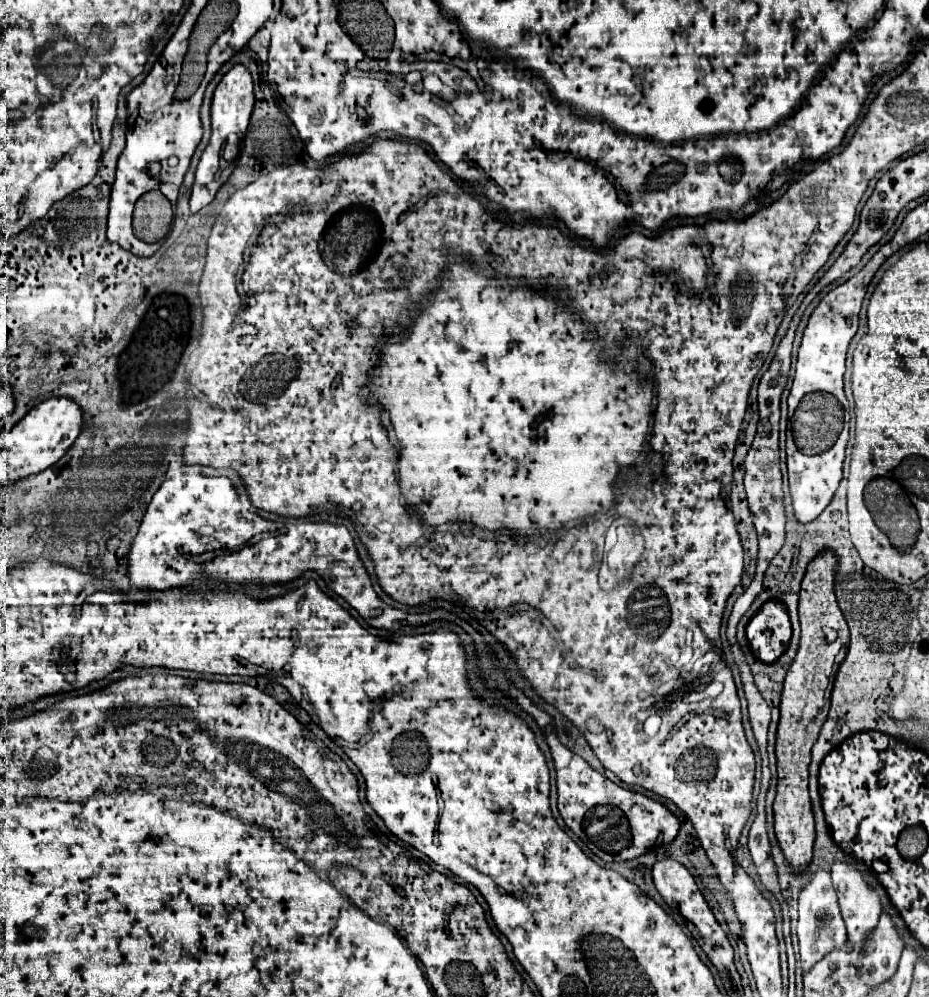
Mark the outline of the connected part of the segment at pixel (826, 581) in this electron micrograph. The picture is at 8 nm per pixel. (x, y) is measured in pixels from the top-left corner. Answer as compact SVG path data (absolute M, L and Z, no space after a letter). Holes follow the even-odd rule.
M821 550L809 566L801 582L801 592L799 592L799 622L801 622L801 644L799 652L789 668L789 674L785 678L785 688L781 696L781 720L779 720L779 730L777 730L777 772L779 772L779 782L777 782L777 796L773 802L773 814L775 814L775 836L779 840L781 852L791 866L795 874L801 874L811 858L813 858L813 842L815 842L815 826L813 826L813 810L811 810L811 798L807 790L807 768L811 762L811 746L819 738L819 730L823 722L827 720L829 712L829 698L835 682L835 674L841 666L841 662L847 656L847 644L849 644L849 628L843 618L843 612L839 610L837 598L835 598L835 576L837 576L837 554L833 550ZM825 628L833 628L837 632L837 638L833 642L827 640Z

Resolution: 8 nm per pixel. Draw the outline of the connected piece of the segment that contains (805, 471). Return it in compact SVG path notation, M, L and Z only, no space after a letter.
M843 426L837 432L837 440L827 448L827 452L821 454L813 454L807 456L803 452L799 452L799 448L795 446L791 428L789 428L789 440L787 440L787 470L789 470L789 492L791 492L791 504L793 504L793 512L795 518L803 524L813 522L831 502L833 492L839 486L841 480L841 468L843 468L843 458L845 458L845 444L847 444L847 428Z

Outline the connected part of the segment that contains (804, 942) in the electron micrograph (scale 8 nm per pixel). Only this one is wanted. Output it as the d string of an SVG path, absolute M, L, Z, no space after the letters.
M819 870L815 878L809 884L805 884L799 894L797 938L799 938L799 956L801 956L803 972L809 972L831 950L843 948L847 944L847 932L845 932L845 924L837 906L837 896L829 878L829 870Z

